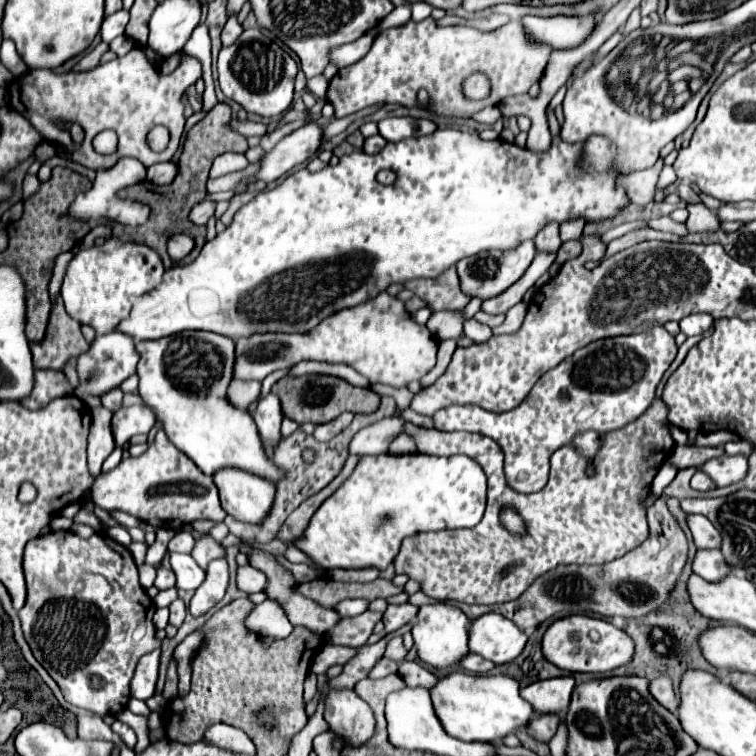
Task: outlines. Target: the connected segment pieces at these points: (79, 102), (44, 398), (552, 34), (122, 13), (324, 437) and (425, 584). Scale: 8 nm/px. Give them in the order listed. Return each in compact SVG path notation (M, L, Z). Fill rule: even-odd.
M132 49L124 57L116 57L84 73L52 73L50 69L28 71L24 77L16 79L8 87L8 93L12 93L12 107L20 111L46 141L70 149L72 161L76 161L78 165L84 165L92 171L100 171L110 169L118 157L134 157L146 167L150 167L154 163L170 161L176 153L186 123L184 93L190 85L196 83L200 75L200 61L190 55L182 57L182 63L176 71L164 75L160 67L148 61L142 49ZM54 119L80 123L86 133L84 143L74 149L74 141L68 137L68 133L54 129ZM154 125L164 125L170 131L170 143L160 153L152 151L146 139ZM104 129L112 129L118 133L116 155L98 155L92 149L92 139Z
M36 369L32 393L26 399L22 399L20 405L28 407L28 409L40 409L46 403L50 403L50 399L72 395L72 393L74 393L74 389L62 371Z
M524 17L526 31L538 41L546 41L552 49L566 49L580 45L594 27L594 17Z
M120 9L120 11L116 11L114 15L106 17L104 23L102 23L102 29L100 29L102 41L104 41L104 43L110 43L112 39L124 35L126 23L128 23L128 11L126 11L126 9Z
M342 413L338 419L334 419L334 421L330 421L330 423L324 423L324 425L316 425L314 427L314 439L318 439L318 441L330 441L332 437L336 437L340 431L344 431L348 425L350 425L350 421L352 421L352 413Z
M656 399L656 401L652 403L652 407L650 407L650 409L648 409L648 411L646 411L638 421L628 423L628 425L622 427L622 429L616 429L616 431L604 433L604 435L602 435L602 447L600 447L598 455L594 457L594 461L592 461L592 467L594 467L594 475L592 475L592 477L588 475L588 461L582 459L582 457L578 457L576 451L572 449L572 445L564 445L564 447L560 447L560 449L554 451L552 457L550 457L550 479L548 479L546 487L544 487L542 491L538 491L538 493L530 493L530 495L518 493L518 491L514 491L514 489L506 483L506 475L504 475L504 453L500 451L500 447L498 447L498 443L496 443L494 439L484 437L484 435L476 435L476 433L462 433L462 431L460 431L460 433L442 433L442 431L422 429L422 431L416 435L416 449L418 449L418 453L428 453L428 455L446 455L446 457L450 457L450 455L458 455L458 453L464 453L464 455L472 457L472 459L474 459L474 461L484 469L484 473L486 473L486 477L488 477L488 505L486 505L484 519L482 519L474 529L426 531L426 533L418 533L418 535L406 537L406 539L402 541L400 553L398 553L396 559L394 559L396 573L406 573L406 575L410 575L410 579L420 581L420 583L422 583L422 591L424 591L426 595L430 595L430 597L440 599L440 601L462 601L462 603L486 603L486 605L492 605L492 603L504 603L504 601L514 601L514 599L518 599L518 597L526 591L526 587L530 587L530 583L534 583L534 579L538 579L538 575L544 575L546 571L552 571L552 569L558 567L558 565L570 565L570 563L578 563L578 565L582 565L582 563L586 563L586 565L602 565L602 563L614 561L614 559L618 559L618 557L630 553L634 547L638 547L638 545L648 537L646 509L642 507L640 501L650 493L652 479L656 477L660 465L664 463L664 459L668 457L668 453L672 451L672 445L674 445L674 441L672 441L668 429L664 427L666 421L668 421L668 419L666 419L666 405L662 403L662 399ZM504 507L514 509L514 511L522 517L524 527L526 527L526 535L514 535L514 533L508 533L508 531L506 531L506 527L500 523L500 511L504 511Z

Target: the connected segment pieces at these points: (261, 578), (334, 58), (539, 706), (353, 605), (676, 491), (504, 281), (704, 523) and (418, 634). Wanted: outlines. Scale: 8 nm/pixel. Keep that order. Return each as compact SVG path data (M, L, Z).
M250 565L238 567L238 587L246 593L258 593L266 589L266 575Z
M362 35L360 39L356 39L344 47L334 47L330 51L330 63L336 65L338 69L344 69L344 67L360 61L370 51L370 45L372 45L372 37Z
M554 677L536 681L520 691L520 695L532 703L536 713L560 713L564 715L574 691L574 677Z
M346 599L336 605L336 611L342 615L342 617L354 617L354 615L360 615L368 609L370 602L365 599Z
M682 469L676 479L668 485L664 495L672 495L676 499L686 499L686 497L710 497L712 493L698 493L690 487L690 477L696 473L696 469Z
M526 239L510 251L482 251L472 257L466 257L456 265L460 281L462 281L462 291L466 291L472 297L480 297L480 299L490 299L494 295L500 295L502 291L506 291L510 285L514 285L522 277L522 273L532 263L534 255L536 255L536 245L532 239Z
M688 515L688 527L698 549L720 549L722 537L704 515Z
M448 603L422 605L416 615L416 623L412 627L412 637L418 649L418 657L436 669L458 667L460 661L470 653L468 631L470 631L470 619L458 607L452 607Z

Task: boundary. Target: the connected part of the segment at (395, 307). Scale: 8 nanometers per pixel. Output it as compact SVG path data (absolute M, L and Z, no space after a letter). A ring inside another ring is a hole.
M380 293L376 299L358 307L342 309L326 317L314 331L308 333L264 333L236 341L234 379L262 381L276 369L290 369L300 361L344 363L364 375L370 385L382 383L396 389L406 389L410 381L420 381L436 365L438 341L426 331L426 325L412 321L404 301Z

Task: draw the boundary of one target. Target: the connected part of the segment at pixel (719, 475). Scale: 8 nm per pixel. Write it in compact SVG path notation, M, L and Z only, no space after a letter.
M722 455L716 459L706 461L700 467L704 473L708 473L718 487L728 487L732 483L738 483L748 473L748 457L746 455Z

